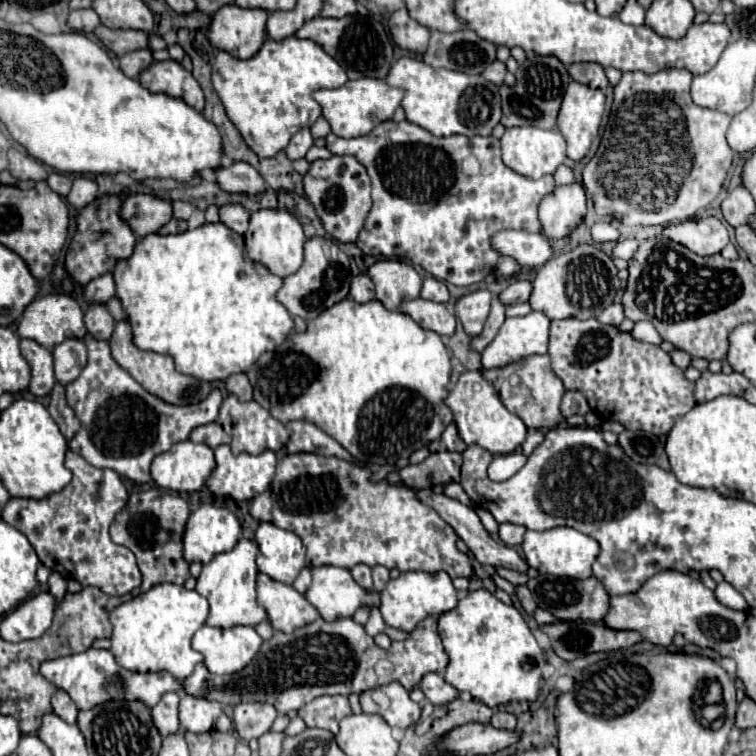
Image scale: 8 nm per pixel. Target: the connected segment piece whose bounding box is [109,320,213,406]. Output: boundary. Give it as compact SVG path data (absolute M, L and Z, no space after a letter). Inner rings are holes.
M127 320L117 322L113 336L109 338L109 346L111 346L111 354L117 360L119 366L123 366L147 392L151 392L153 396L175 404L175 406L187 406L187 404L197 404L203 402L203 398L207 398L207 394L211 394L211 384L197 380L193 376L185 376L181 372L175 370L173 366L173 358L167 354L157 354L157 352L143 352L139 350L133 342L131 342L131 328Z

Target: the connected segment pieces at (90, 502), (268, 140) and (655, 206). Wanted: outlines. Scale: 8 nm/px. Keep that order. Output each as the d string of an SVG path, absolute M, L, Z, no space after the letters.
M71 450L65 460L73 472L69 486L45 500L11 498L3 508L3 520L27 536L41 564L49 570L57 570L65 578L81 582L81 586L97 586L111 596L123 596L141 584L141 572L133 552L113 544L109 538L109 526L115 514L127 504L127 490L113 470L95 468Z
M289 36L283 40L267 40L263 48L249 60L239 60L219 50L215 60L211 62L211 80L213 80L215 92L219 94L225 106L227 116L243 134L243 140L247 142L247 146L259 158L269 158L269 156L275 156L279 150L283 150L295 132L299 132L301 128L309 128L321 116L321 106L313 100L313 92L321 88L343 86L347 82L347 74L319 44Z
M661 70L653 76L643 72L623 74L615 86L615 100L601 146L583 168L583 186L597 214L617 218L625 226L665 226L691 220L717 198L733 162L733 150L725 140L731 116L695 106L689 96L691 78L689 70Z

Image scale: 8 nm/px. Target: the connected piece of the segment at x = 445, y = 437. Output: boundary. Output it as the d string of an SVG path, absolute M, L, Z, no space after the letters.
M449 424L449 426L445 428L445 432L443 432L441 436L441 441L445 444L447 450L451 450L451 452L463 452L463 450L467 448L467 444L459 438L457 428L455 428L453 424Z

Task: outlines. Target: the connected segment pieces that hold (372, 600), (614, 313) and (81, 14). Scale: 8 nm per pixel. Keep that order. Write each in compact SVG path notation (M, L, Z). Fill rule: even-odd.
M319 566L313 568L313 582L305 598L317 608L319 616L327 622L351 618L363 604L379 606L377 592L365 592L345 568Z
M611 304L607 310L603 310L603 314L597 316L599 322L603 324L611 324L611 326L619 326L623 320L623 306L621 304Z
M91 8L71 10L67 18L67 26L75 32L93 32L95 26L99 26L99 16Z

